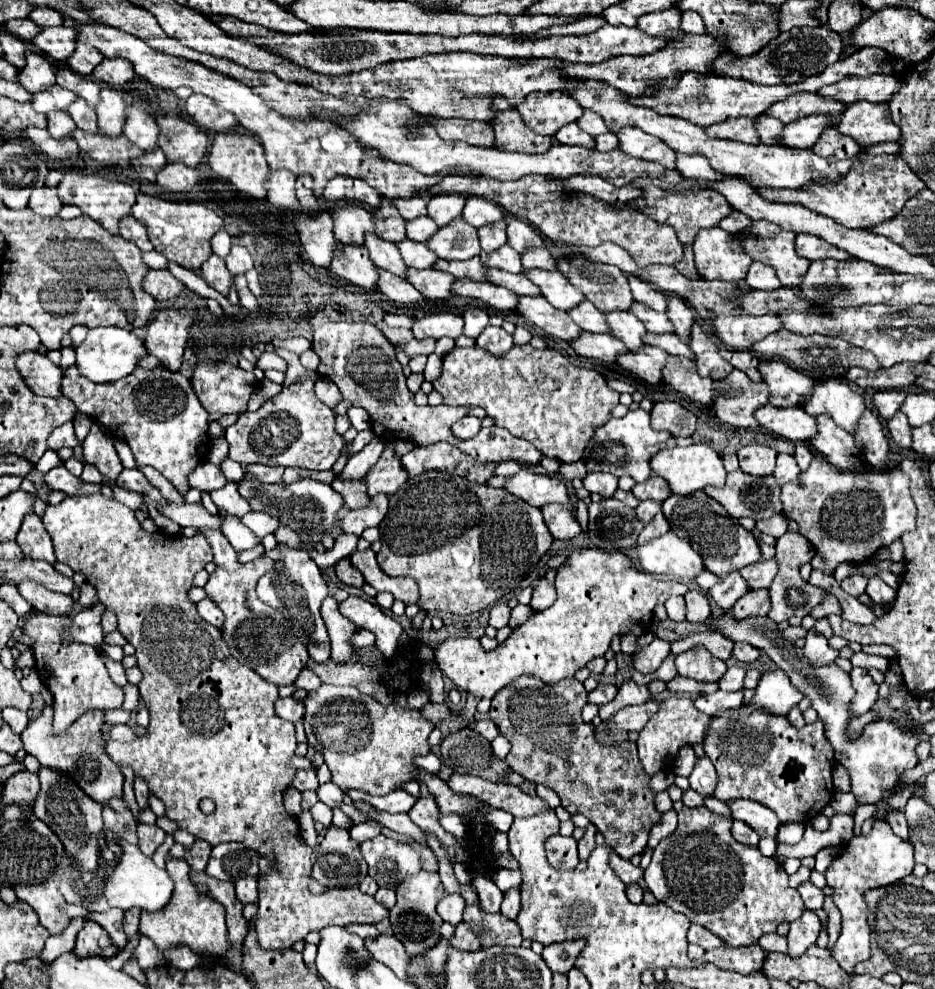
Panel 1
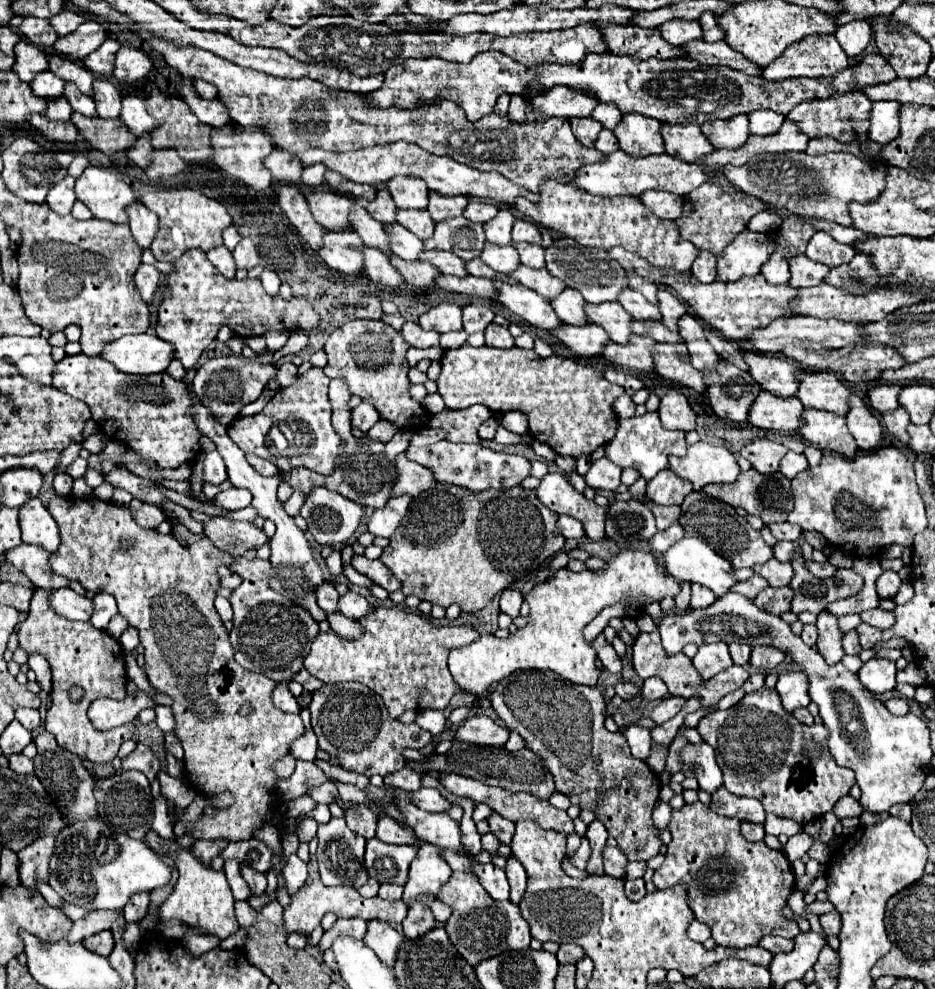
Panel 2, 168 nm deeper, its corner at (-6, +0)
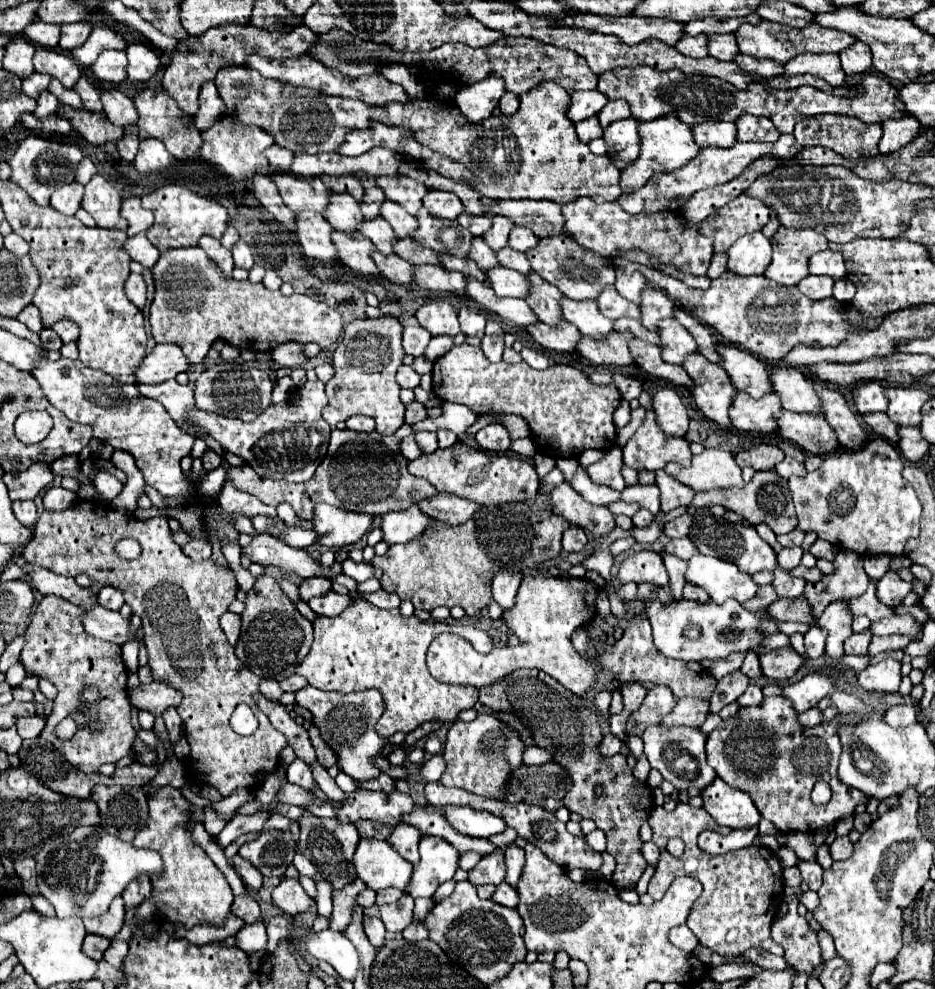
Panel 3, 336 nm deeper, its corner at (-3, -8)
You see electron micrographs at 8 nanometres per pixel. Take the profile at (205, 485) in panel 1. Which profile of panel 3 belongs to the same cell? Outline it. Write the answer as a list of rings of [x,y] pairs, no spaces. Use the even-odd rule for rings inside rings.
[[[206,450],[204,456],[202,456],[202,462],[204,462],[204,470],[206,470],[206,472],[212,472],[212,470],[220,468],[222,458],[220,458],[220,454],[216,454],[214,450]]]

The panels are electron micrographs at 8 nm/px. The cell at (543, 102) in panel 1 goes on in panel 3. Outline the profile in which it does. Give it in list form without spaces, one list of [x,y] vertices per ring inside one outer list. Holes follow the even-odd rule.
[[[588,90],[588,92],[572,92],[570,96],[570,106],[566,116],[572,122],[580,122],[586,120],[590,116],[596,116],[604,106],[606,106],[606,98],[600,96],[600,92],[596,90]]]

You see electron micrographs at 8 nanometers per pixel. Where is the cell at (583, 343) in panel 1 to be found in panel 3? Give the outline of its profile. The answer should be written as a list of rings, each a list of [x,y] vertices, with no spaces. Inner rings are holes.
[[[538,322],[534,326],[528,326],[526,330],[544,348],[556,350],[556,352],[566,352],[566,354],[574,352],[576,344],[582,338],[580,330],[574,324],[568,324],[568,322],[560,322],[558,326],[548,326],[548,324]]]

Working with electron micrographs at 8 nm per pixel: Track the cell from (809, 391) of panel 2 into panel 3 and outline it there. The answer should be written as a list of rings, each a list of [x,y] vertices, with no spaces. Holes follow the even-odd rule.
[[[772,366],[770,378],[784,410],[822,414],[818,392],[812,388],[812,382],[798,368]]]

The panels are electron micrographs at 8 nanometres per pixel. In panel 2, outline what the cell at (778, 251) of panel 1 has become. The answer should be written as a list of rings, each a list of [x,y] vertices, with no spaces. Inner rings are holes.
[[[805,256],[791,258],[791,280],[789,284],[793,288],[807,288],[807,286],[817,286],[825,282],[829,274],[829,268],[825,264],[813,262]]]

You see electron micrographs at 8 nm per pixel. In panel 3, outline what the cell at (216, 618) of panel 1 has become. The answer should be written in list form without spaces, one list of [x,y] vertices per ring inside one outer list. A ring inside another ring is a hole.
[[[226,612],[222,618],[220,618],[220,626],[228,638],[228,642],[234,646],[238,636],[240,636],[240,616],[238,614],[232,614],[232,612]]]

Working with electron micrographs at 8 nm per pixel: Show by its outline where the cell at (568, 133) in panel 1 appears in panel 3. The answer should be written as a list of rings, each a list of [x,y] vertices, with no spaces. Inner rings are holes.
[[[592,116],[592,120],[582,120],[580,124],[576,124],[576,134],[584,144],[588,144],[594,138],[600,138],[602,136],[602,128],[600,128],[596,116]]]

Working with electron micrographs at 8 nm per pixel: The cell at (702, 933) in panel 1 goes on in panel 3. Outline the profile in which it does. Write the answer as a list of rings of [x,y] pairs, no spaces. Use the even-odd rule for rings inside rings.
[[[686,924],[672,928],[672,930],[670,930],[670,940],[672,940],[674,946],[678,946],[678,948],[682,948],[682,950],[686,950],[686,952],[692,952],[692,950],[700,944],[700,942],[696,940],[694,932],[692,932]]]

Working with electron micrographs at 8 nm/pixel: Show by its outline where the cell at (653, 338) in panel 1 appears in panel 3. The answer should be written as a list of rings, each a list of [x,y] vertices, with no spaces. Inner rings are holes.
[[[620,318],[620,320],[616,320],[614,322],[614,330],[618,330],[618,332],[628,332],[628,334],[632,334],[634,338],[640,338],[640,340],[648,340],[648,342],[652,342],[652,344],[660,344],[660,336],[656,334],[656,332],[650,332],[648,328],[644,328],[640,322],[636,322],[636,320],[632,320],[632,318]]]

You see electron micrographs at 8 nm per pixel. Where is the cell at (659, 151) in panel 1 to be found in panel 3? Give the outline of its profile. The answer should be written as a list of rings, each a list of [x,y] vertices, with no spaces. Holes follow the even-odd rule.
[[[634,118],[618,120],[604,130],[604,140],[608,144],[608,158],[624,170],[628,164],[634,164],[640,156],[640,134],[638,122]]]

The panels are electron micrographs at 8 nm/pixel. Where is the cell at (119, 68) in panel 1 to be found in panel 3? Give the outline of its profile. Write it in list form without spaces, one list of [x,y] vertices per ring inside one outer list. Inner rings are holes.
[[[130,44],[126,48],[126,54],[128,54],[128,68],[126,68],[128,80],[146,82],[156,74],[160,60],[154,50],[150,50],[144,44]]]

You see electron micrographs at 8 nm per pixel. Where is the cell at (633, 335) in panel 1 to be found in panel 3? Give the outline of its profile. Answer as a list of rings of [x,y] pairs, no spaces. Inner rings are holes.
[[[564,298],[562,312],[564,312],[564,320],[576,324],[576,328],[580,328],[584,336],[592,336],[594,340],[604,340],[604,336],[614,332],[612,328],[614,322],[608,320],[604,314],[600,314],[598,304],[594,300],[578,302],[578,300]]]

